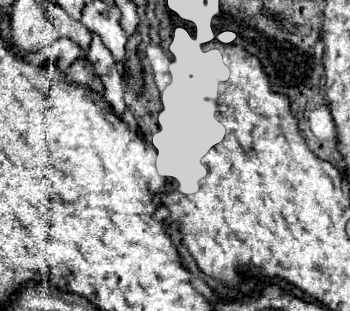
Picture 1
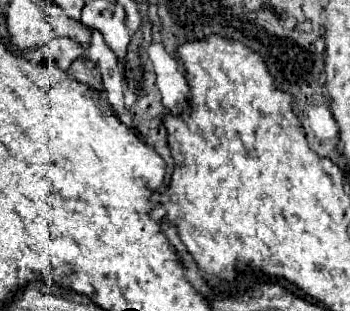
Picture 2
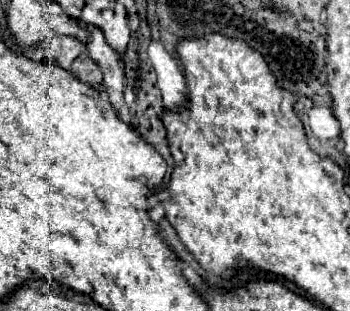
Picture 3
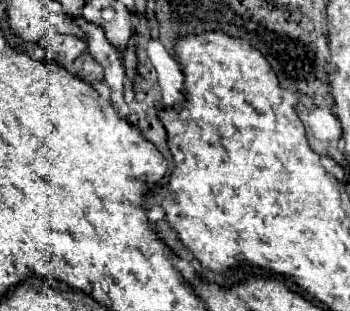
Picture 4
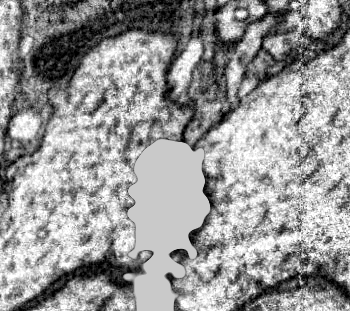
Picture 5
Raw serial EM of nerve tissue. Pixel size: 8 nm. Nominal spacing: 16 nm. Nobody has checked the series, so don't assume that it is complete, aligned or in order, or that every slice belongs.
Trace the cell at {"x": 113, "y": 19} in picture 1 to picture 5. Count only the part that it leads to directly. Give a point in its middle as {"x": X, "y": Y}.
{"x": 231, "y": 20}

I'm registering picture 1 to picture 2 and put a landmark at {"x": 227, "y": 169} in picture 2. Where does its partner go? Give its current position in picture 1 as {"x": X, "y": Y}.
{"x": 225, "y": 167}

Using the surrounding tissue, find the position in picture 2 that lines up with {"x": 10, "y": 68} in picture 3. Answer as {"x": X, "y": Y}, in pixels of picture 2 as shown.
{"x": 10, "y": 68}

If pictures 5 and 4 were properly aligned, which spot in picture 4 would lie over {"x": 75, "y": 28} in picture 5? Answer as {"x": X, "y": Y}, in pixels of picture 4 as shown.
{"x": 274, "y": 28}

